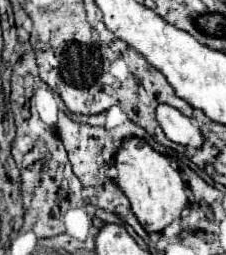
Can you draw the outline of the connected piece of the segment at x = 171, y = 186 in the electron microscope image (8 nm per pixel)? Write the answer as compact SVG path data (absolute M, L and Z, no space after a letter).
M128 138L122 142L114 166L118 170L118 186L132 204L132 212L146 232L162 232L168 224L180 218L182 210L188 206L186 184L178 170L170 166L170 158L156 152L150 144L140 138Z

